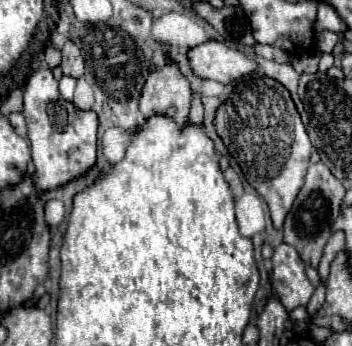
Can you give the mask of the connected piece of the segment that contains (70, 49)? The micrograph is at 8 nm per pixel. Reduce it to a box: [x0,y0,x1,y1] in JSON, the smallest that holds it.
[61,40,83,78]

